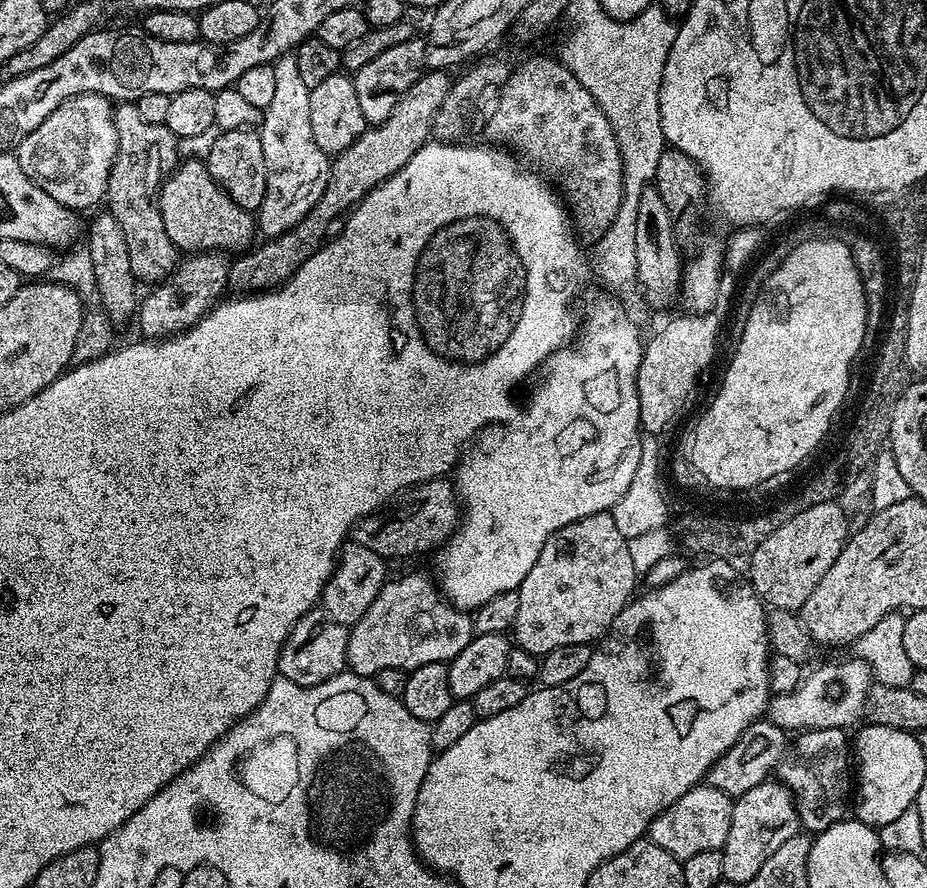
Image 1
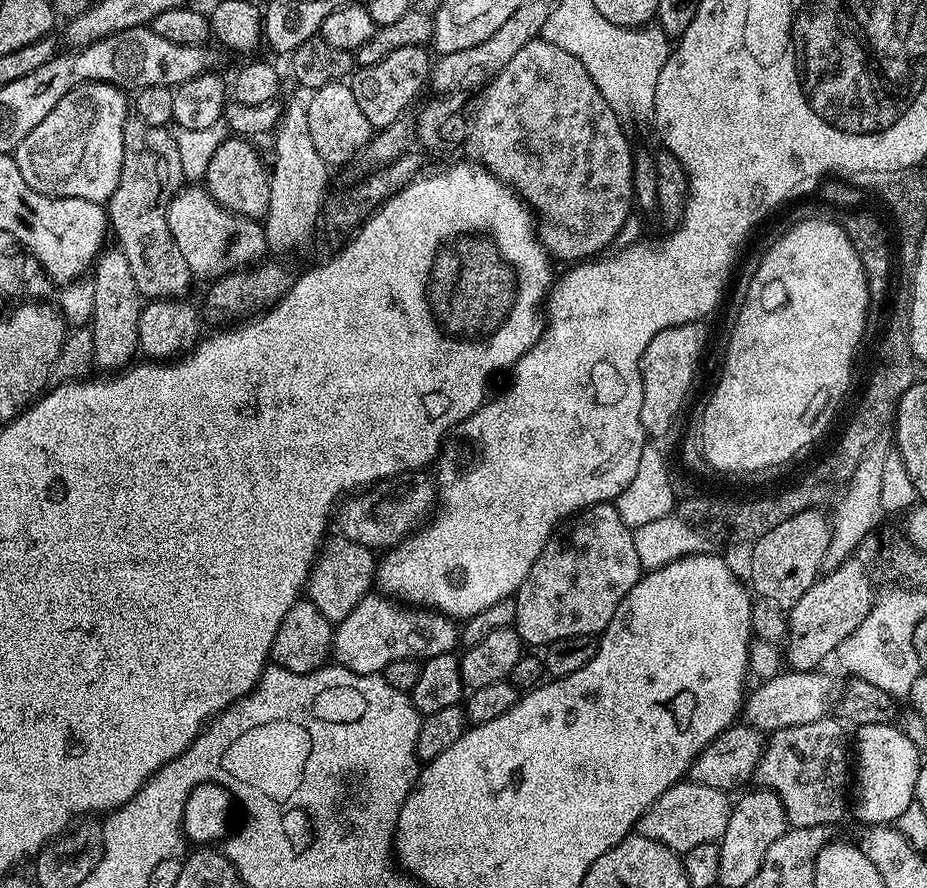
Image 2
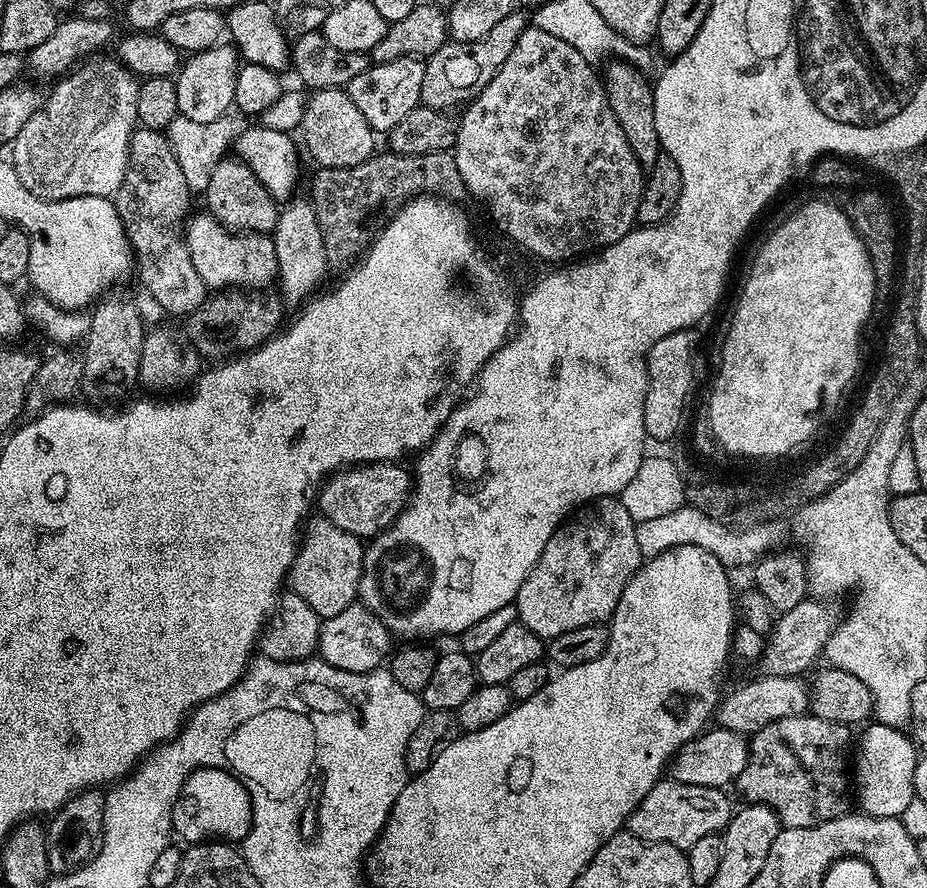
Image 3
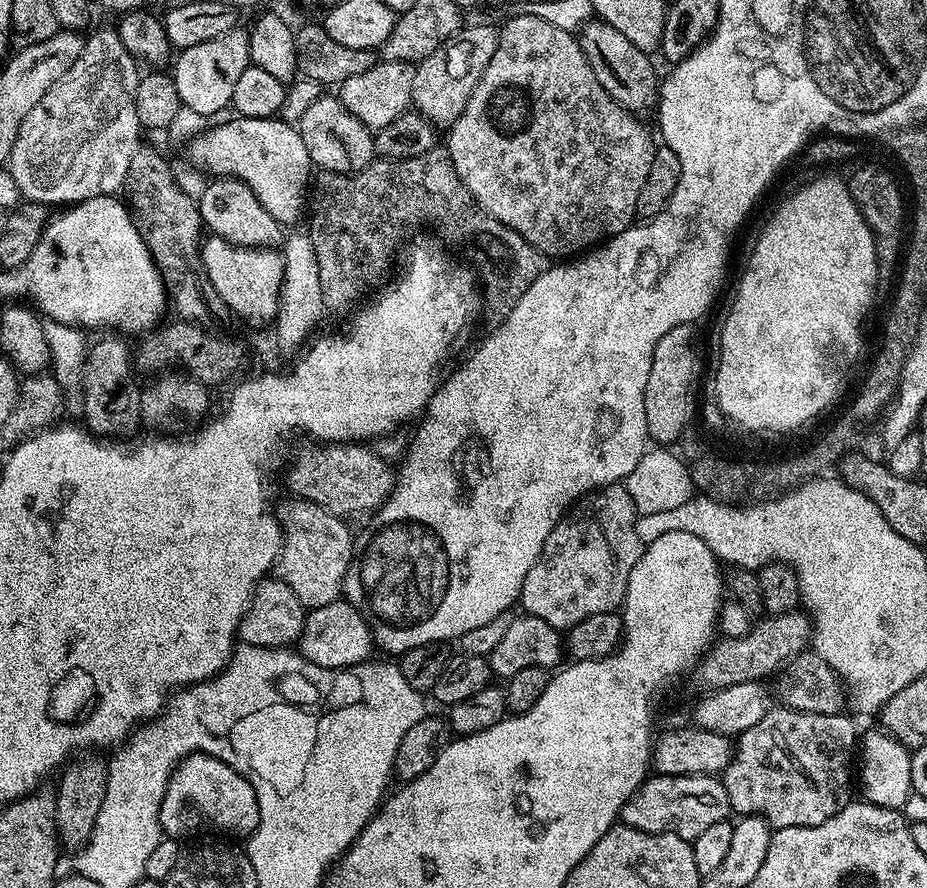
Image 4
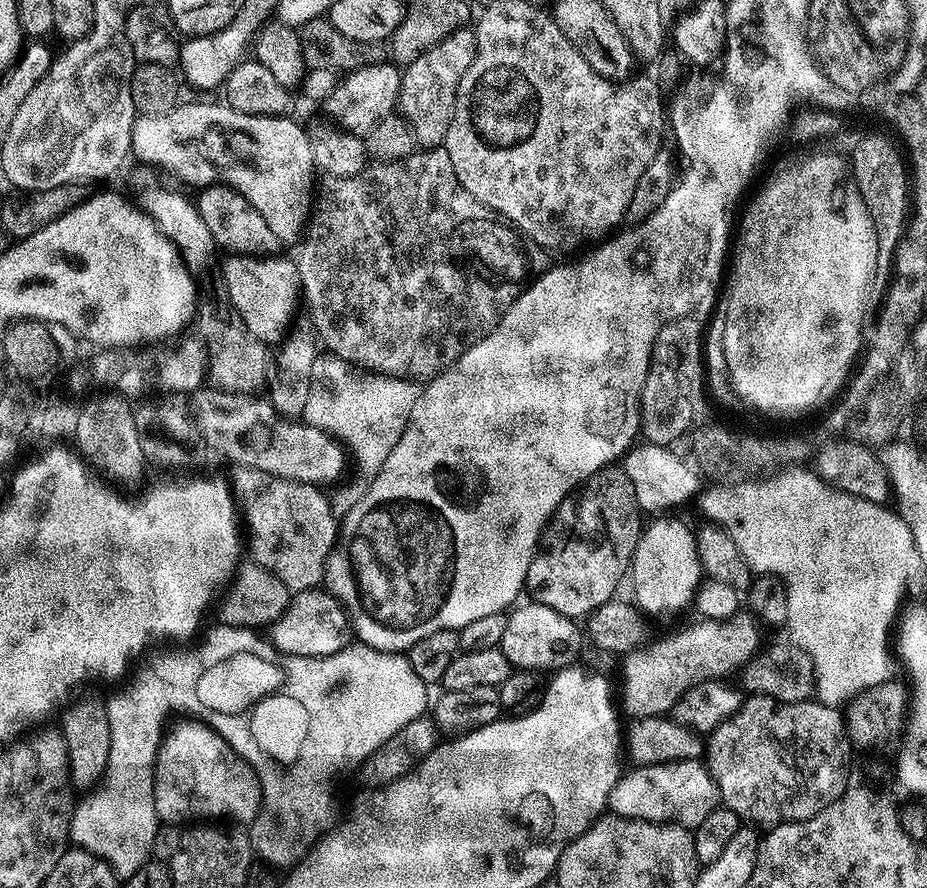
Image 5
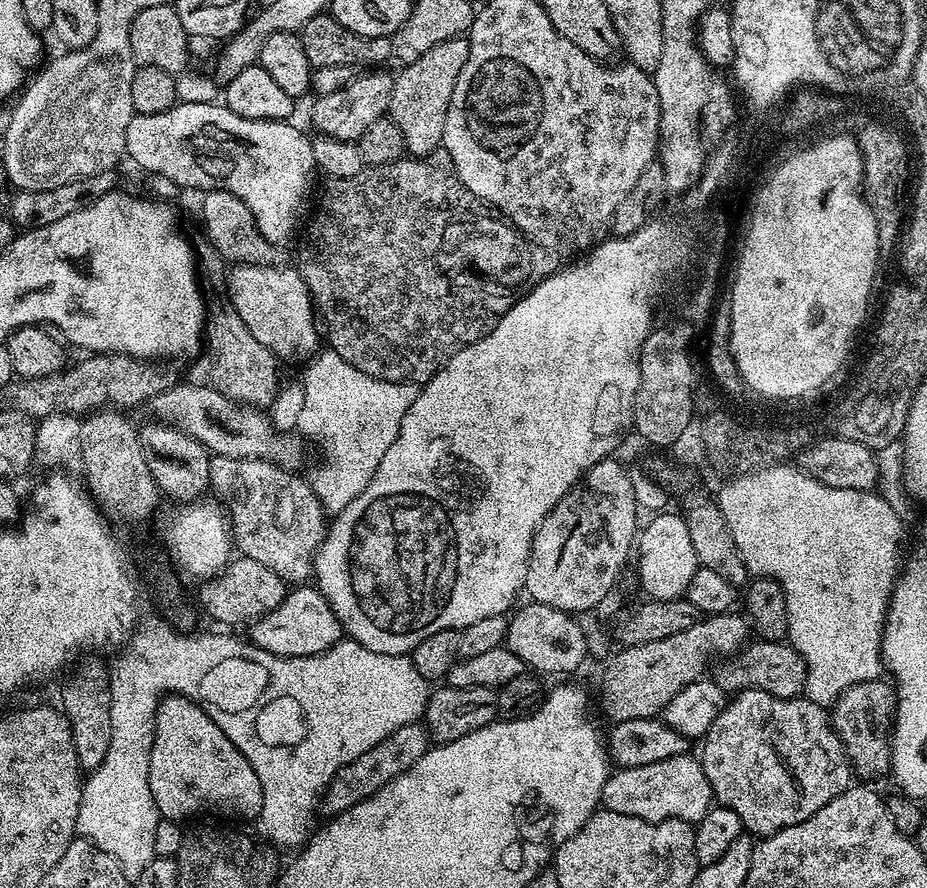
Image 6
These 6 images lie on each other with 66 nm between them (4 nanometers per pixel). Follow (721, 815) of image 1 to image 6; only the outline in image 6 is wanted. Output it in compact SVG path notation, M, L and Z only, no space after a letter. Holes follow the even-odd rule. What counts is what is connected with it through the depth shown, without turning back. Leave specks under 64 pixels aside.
M685 754L666 758L662 762L650 762L650 766L634 766L613 771L600 791L600 804L609 812L626 814L650 822L662 822L663 820L695 822L702 819L709 808L713 807L714 797L699 759L695 755Z

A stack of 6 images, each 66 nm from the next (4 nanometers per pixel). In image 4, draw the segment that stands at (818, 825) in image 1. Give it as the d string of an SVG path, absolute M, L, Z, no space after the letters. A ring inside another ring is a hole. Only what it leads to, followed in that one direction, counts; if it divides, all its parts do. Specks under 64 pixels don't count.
M772 706L750 730L741 733L734 744L732 760L725 766L722 783L733 813L761 816L773 829L790 826L818 826L850 803L848 787L854 784L854 753L858 732L848 714L814 714L787 706Z

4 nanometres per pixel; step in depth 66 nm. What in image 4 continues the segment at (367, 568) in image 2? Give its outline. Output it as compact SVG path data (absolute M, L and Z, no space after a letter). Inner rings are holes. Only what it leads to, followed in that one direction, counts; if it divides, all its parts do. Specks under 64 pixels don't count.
M297 498L279 505L278 519L282 533L280 554L274 565L275 579L286 582L304 603L305 609L326 606L341 599L344 579L354 555L354 532L341 517L327 512L312 500Z

